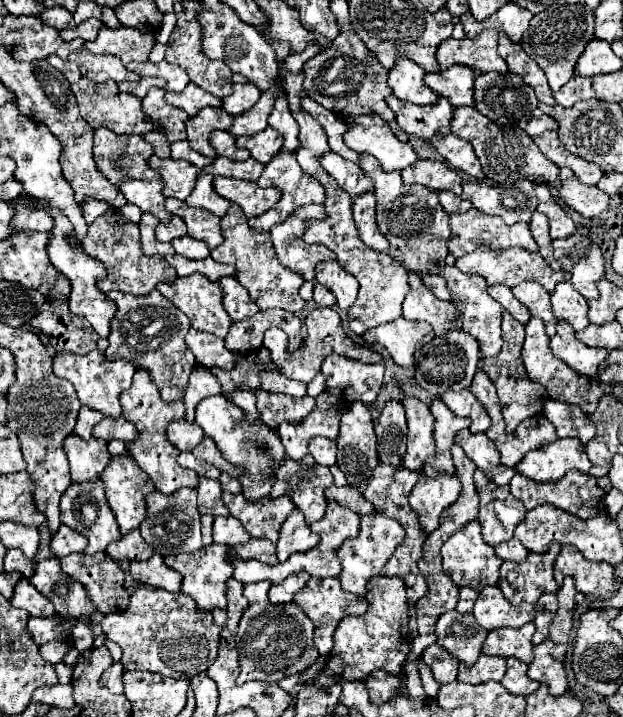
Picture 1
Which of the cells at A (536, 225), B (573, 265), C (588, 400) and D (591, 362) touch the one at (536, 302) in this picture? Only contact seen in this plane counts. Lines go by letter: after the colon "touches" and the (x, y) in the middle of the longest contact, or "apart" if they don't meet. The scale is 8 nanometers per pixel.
A: apart
B: apart
C: touches (543, 324)
D: touches (554, 329)

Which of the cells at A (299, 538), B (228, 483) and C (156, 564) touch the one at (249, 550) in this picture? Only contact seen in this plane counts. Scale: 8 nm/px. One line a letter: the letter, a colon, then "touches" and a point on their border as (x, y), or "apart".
A: touches (275, 553)
B: apart
C: apart

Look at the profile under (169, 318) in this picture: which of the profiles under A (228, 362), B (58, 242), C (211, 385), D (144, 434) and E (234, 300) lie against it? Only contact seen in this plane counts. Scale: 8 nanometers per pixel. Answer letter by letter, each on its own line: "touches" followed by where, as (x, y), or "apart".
A: touches (189, 347)
B: touches (114, 314)
C: touches (188, 381)
D: touches (157, 386)
E: apart

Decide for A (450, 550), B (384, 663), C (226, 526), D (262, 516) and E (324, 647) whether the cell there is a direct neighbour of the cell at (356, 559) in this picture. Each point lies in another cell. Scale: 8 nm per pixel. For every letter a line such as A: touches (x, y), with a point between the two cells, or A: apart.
A: apart
B: touches (370, 580)
C: apart
D: apart
E: touches (347, 591)

